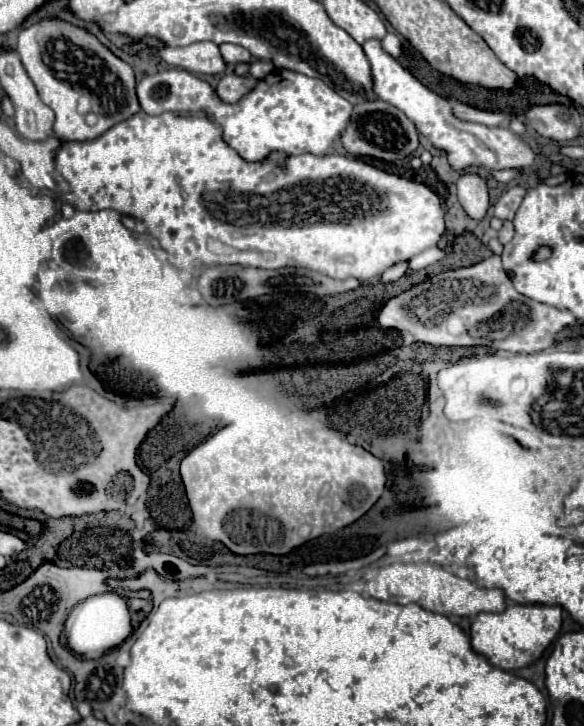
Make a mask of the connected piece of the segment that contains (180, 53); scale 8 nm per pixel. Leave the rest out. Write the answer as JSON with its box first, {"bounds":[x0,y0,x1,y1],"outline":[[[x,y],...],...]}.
{"bounds":[132,42,226,74],"outline":[[[142,42],[134,44],[132,48],[146,54],[160,54],[164,62],[190,70],[194,74],[220,74],[226,70],[226,62],[222,60],[220,50],[214,42],[194,42],[186,48],[166,48],[160,52],[152,52]]]}

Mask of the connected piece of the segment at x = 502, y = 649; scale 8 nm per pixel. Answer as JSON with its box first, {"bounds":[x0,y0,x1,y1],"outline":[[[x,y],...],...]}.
{"bounds":[470,604,562,670],"outline":[[[508,604],[500,614],[480,612],[470,624],[470,644],[476,654],[484,656],[492,666],[516,670],[532,664],[542,656],[562,626],[562,608],[544,604]]]}

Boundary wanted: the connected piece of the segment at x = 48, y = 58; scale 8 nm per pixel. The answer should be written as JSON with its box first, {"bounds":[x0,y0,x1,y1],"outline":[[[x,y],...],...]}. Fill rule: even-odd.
{"bounds":[16,16,140,142],"outline":[[[50,16],[28,28],[22,28],[16,50],[42,102],[54,110],[54,134],[60,140],[82,142],[98,138],[98,134],[114,126],[114,122],[122,122],[122,118],[130,118],[140,112],[134,70],[130,64],[112,54],[94,34],[66,20]],[[82,96],[90,98],[90,112],[98,116],[94,126],[90,126],[78,112],[78,100]]]}

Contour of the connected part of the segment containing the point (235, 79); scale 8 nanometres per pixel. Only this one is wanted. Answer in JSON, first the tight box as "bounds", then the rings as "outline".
{"bounds":[218,72,256,102],"outline":[[[228,72],[220,82],[218,82],[218,94],[222,94],[222,98],[226,98],[226,102],[234,102],[234,98],[238,98],[238,94],[246,94],[246,90],[250,90],[250,86],[254,86],[256,78],[252,76],[236,76],[232,72]]]}

